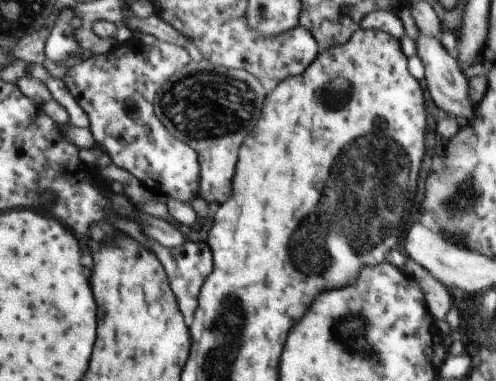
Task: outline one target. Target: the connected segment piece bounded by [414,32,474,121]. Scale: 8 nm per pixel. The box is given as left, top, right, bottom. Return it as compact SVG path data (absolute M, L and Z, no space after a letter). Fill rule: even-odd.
M418 32L417 38L414 39L414 45L416 46L416 55L421 60L424 68L426 88L429 90L433 103L439 110L450 115L463 117L469 121L474 106L468 99L467 78L457 66L456 60L443 49L438 37L426 36Z

